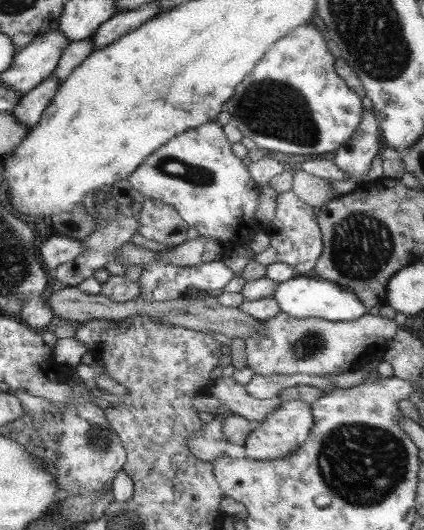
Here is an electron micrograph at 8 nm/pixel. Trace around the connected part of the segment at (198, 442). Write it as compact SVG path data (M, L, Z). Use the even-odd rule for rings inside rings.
M220 415L204 423L204 427L192 435L189 445L196 458L211 463L214 459L227 454L228 440L224 436L223 428L223 415Z

